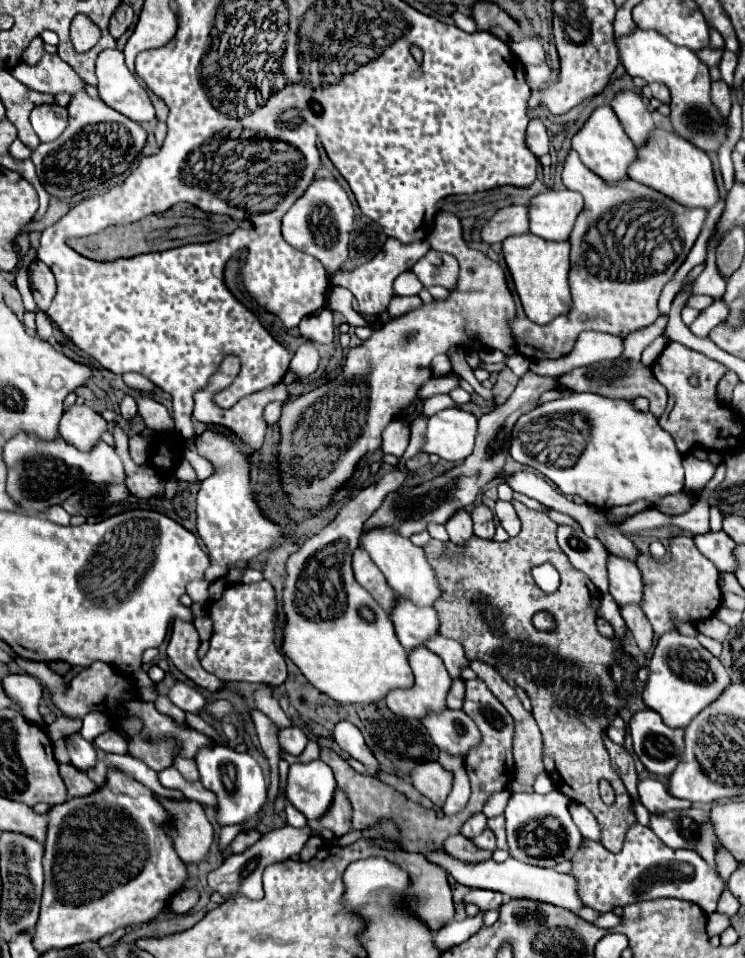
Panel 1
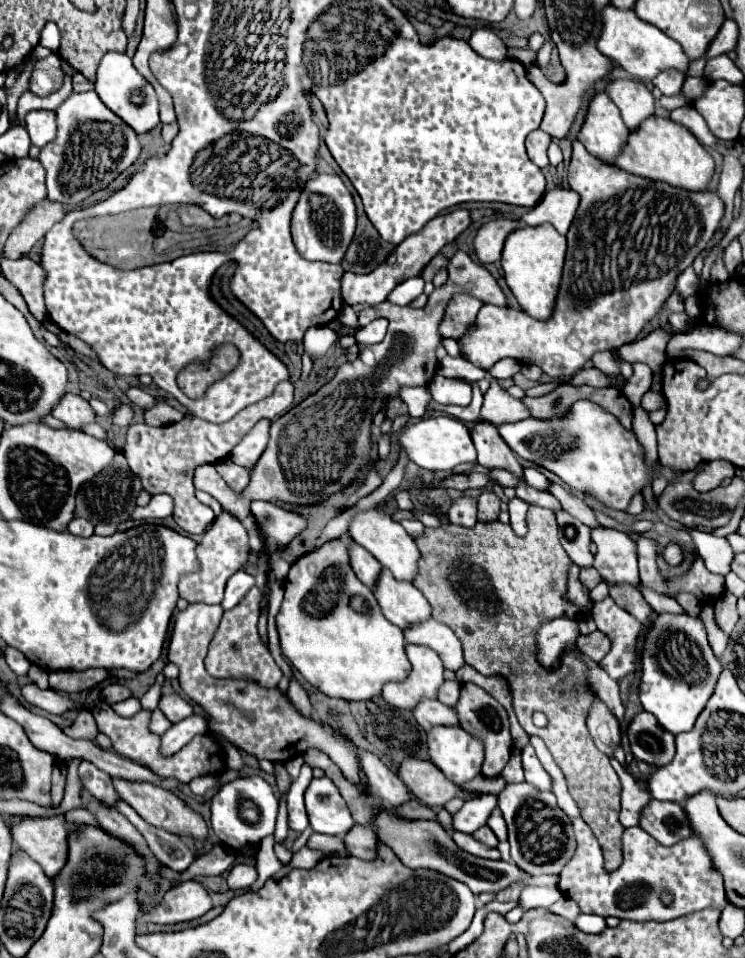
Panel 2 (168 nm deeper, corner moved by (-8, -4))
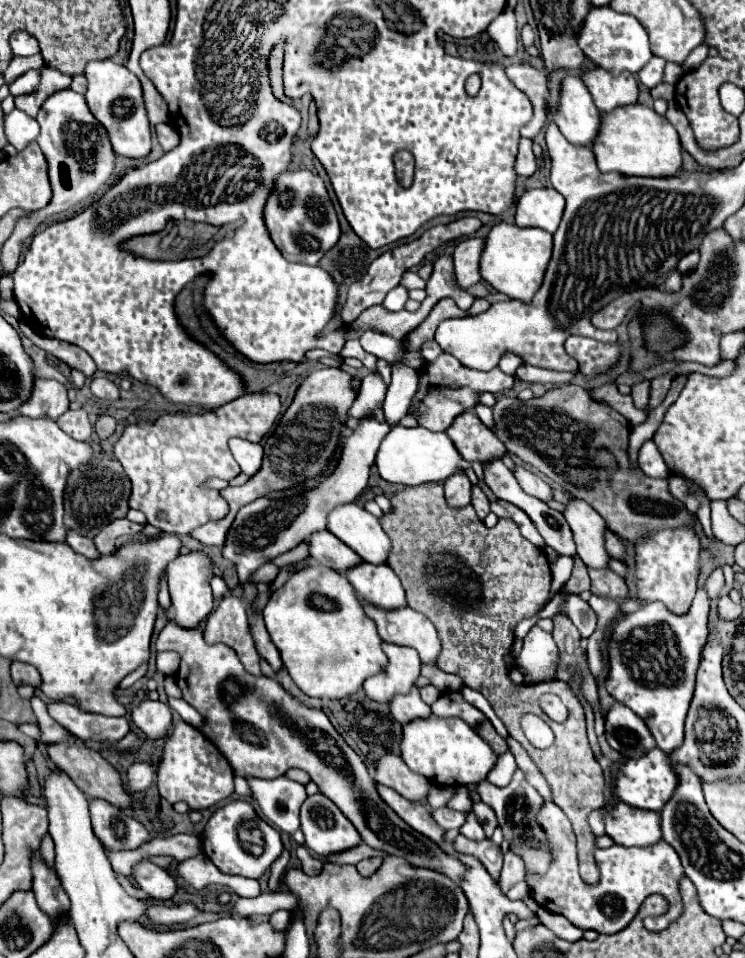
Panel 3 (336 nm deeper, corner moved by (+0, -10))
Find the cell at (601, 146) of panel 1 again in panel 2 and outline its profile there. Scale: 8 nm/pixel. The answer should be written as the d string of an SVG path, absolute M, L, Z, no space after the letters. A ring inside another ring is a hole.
M598 94L590 102L578 140L592 156L600 158L606 164L614 164L624 150L628 136L630 130L624 126L624 120L620 118L614 102L608 98L608 94Z

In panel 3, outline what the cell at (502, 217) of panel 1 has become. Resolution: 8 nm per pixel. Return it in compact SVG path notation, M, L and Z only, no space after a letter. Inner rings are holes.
M468 238L468 240L462 240L452 254L456 284L462 290L468 290L470 286L482 280L478 270L482 248L484 248L484 238Z

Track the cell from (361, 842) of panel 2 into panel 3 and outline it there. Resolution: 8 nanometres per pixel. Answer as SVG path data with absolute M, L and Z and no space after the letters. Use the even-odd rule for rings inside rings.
M368 858L368 860L358 862L356 870L360 872L360 876L368 878L368 876L372 876L372 874L374 874L374 872L380 868L380 864L382 864L382 860L380 860L380 858Z

